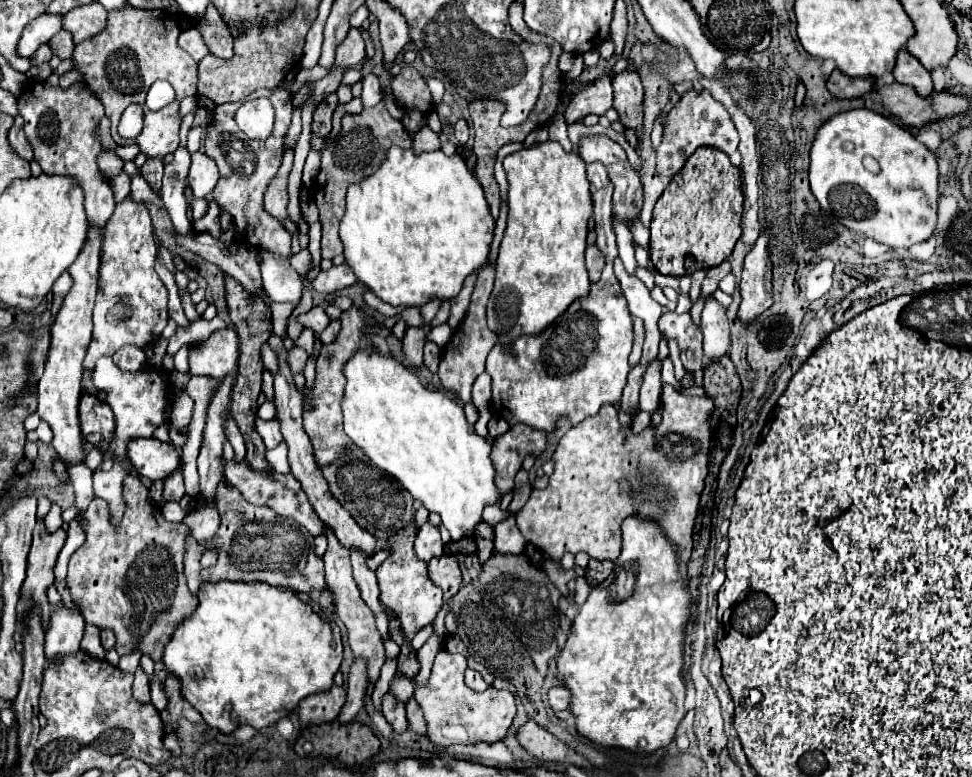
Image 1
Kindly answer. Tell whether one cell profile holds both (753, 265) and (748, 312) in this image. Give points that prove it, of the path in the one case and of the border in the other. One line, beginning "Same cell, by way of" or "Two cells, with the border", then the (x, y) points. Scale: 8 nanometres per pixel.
Same cell, by way of (758, 289)

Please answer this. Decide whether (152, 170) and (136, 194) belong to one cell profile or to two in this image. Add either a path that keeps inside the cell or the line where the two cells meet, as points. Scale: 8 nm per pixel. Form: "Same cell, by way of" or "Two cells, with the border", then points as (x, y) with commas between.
Two cells, with the border (141, 174), (144, 177), (144, 180), (146, 180), (148, 184), (150, 184), (152, 190), (155, 193), (159, 194)

